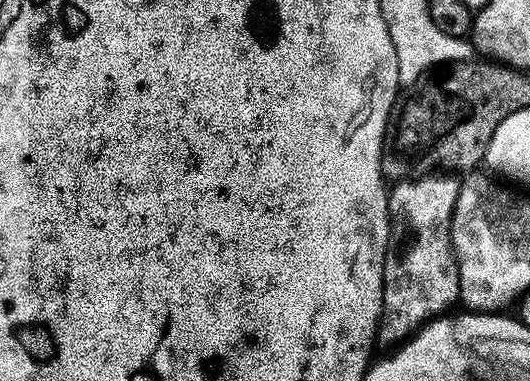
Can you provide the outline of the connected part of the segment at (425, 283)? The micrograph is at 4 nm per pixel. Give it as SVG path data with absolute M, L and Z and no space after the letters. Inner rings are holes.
M438 175L442 177L418 177L415 181L406 181L410 179L402 179L397 182L398 185L389 190L390 198L390 244L386 251L386 262L382 268L382 317L378 321L377 344L390 345L386 347L397 347L406 341L409 337L414 336L422 326L434 320L435 317L443 316L447 311L453 310L460 301L460 279L458 278L458 261L454 258L454 248L452 247L452 239L450 238L450 228L452 227L452 215L456 207L456 199L458 198L459 178L454 175Z

